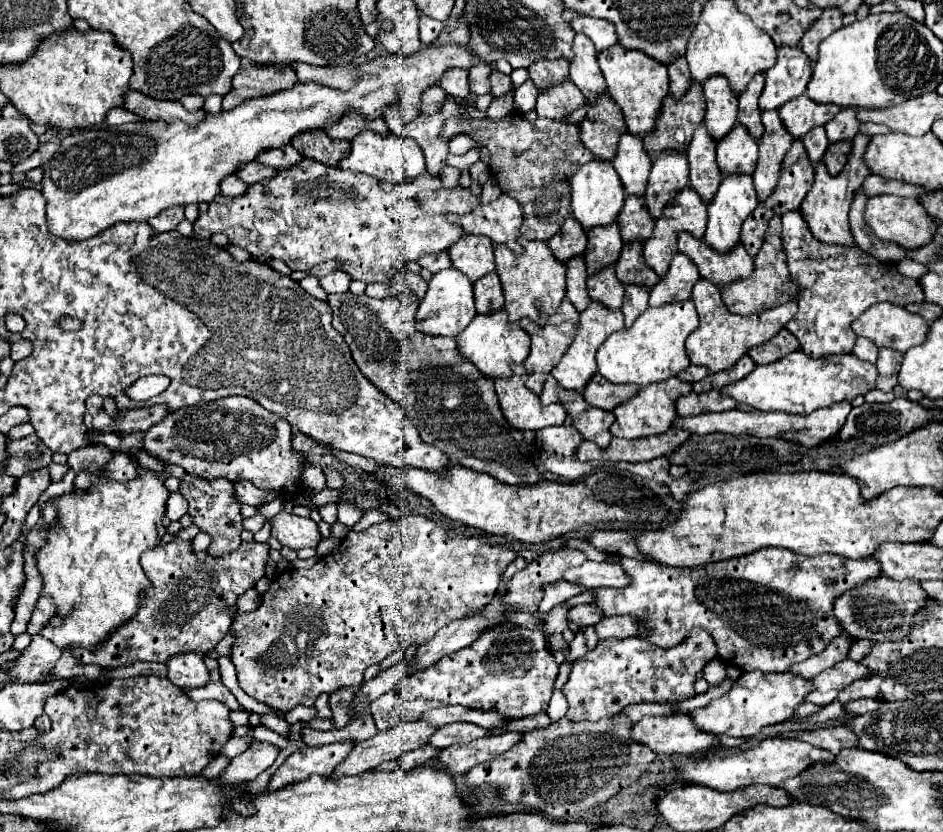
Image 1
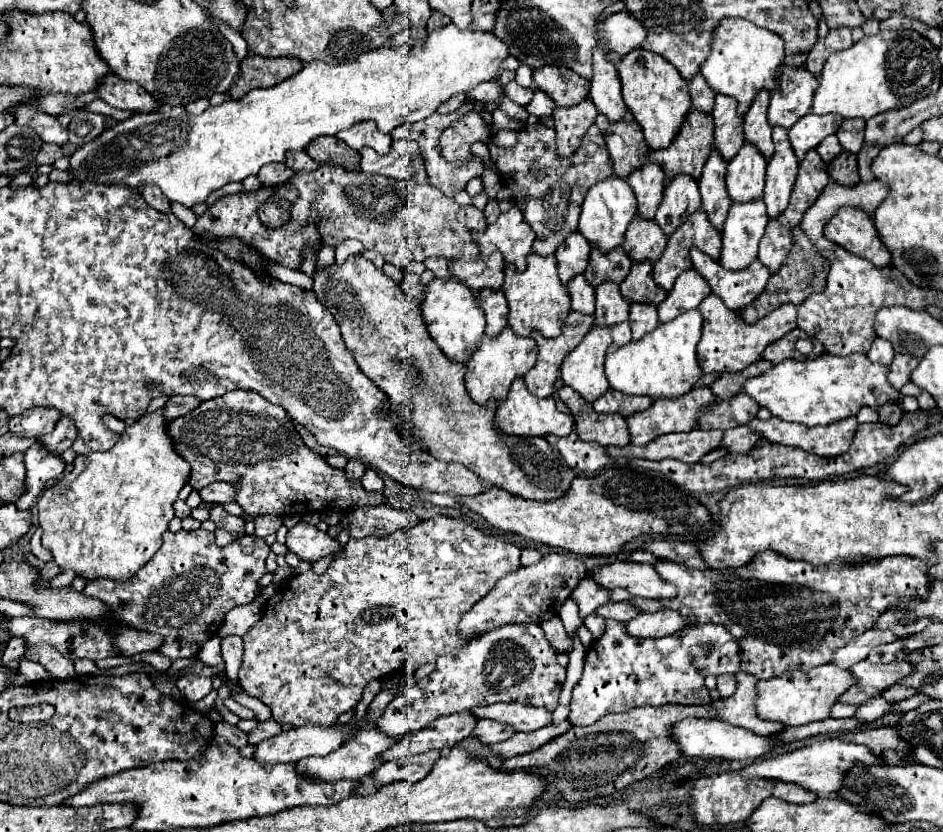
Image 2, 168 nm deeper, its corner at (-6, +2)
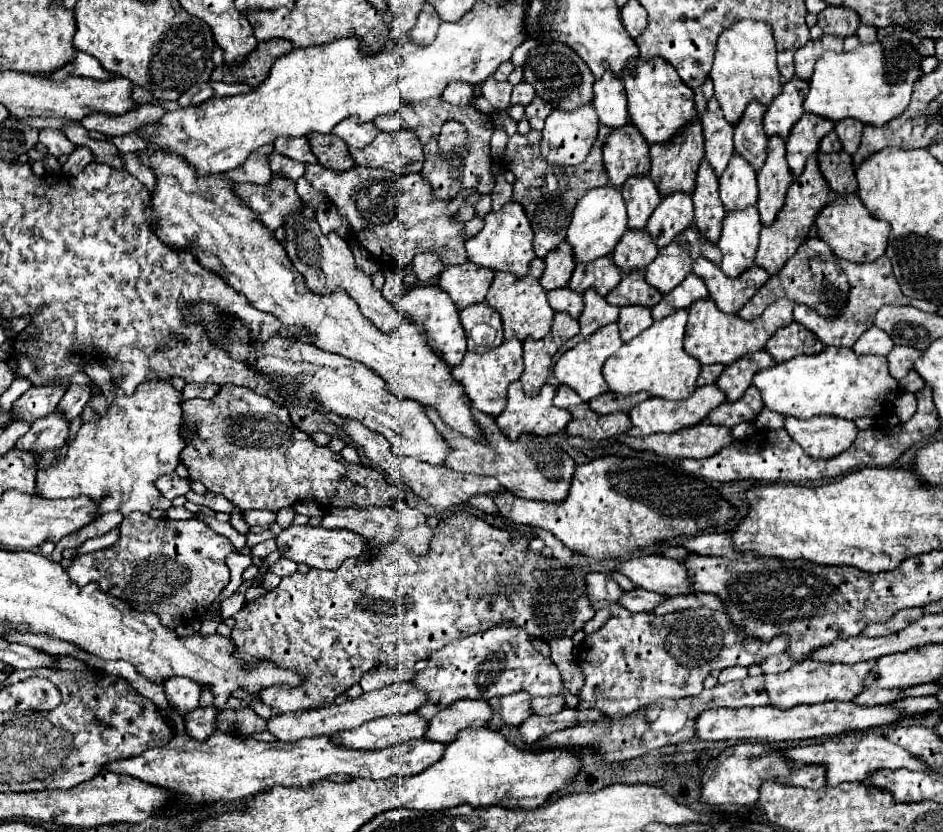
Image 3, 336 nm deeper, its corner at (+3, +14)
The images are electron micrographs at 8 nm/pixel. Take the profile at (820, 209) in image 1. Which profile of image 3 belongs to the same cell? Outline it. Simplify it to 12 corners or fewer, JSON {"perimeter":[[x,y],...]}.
{"perimeter":[[856,194],[827,204],[817,238],[849,262],[883,256],[891,230]]}

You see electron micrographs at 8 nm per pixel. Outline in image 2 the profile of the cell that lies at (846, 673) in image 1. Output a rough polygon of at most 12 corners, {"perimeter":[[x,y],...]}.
{"perimeter":[[906,660],[850,668],[858,682],[838,702],[858,706],[908,676]]}

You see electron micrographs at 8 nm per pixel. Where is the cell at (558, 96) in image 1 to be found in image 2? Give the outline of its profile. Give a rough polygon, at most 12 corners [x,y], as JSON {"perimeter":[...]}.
{"perimeter":[[590,98],[556,106],[558,154],[570,156],[598,110]]}

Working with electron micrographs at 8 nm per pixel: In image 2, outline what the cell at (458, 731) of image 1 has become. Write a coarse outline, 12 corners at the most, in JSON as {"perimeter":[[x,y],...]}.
{"perimeter":[[478,720],[472,738],[482,744],[508,740],[512,726]]}

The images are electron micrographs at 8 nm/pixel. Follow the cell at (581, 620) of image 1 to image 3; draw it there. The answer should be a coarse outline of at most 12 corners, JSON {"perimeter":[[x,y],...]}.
{"perimeter":[[647,590],[623,594],[621,606],[627,610],[653,610],[661,594]]}

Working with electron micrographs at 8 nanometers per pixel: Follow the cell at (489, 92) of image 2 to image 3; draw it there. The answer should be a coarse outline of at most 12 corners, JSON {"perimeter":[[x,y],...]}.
{"perimeter":[[487,78],[481,94],[499,112],[509,106],[511,82]]}

